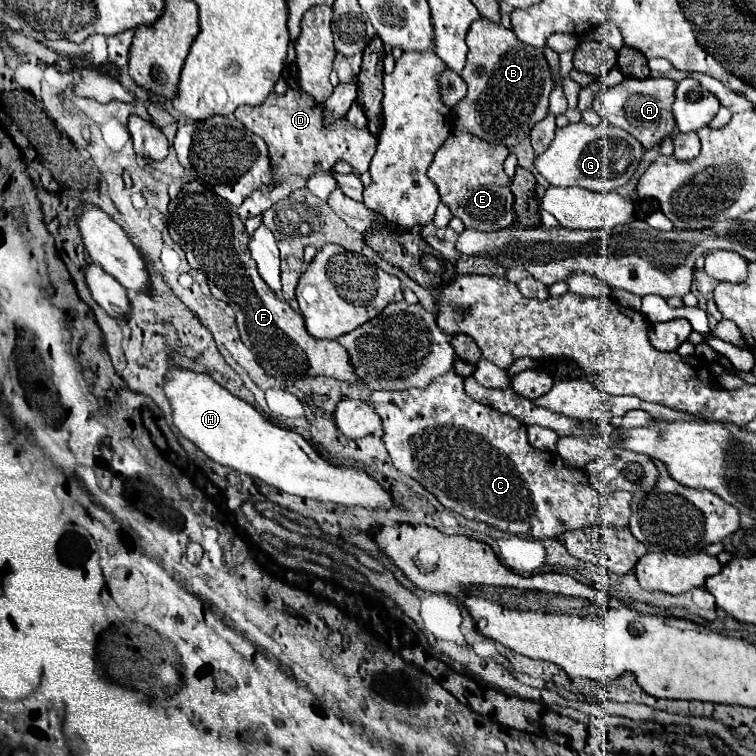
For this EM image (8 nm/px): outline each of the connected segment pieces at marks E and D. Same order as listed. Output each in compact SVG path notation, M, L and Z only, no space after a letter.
M454 129L430 163L428 177L438 187L442 203L448 205L454 217L462 219L466 229L500 231L514 223L514 195L510 191L512 181L502 169L508 153L510 151L506 147L486 143L476 135Z
M289 88L284 95L270 93L264 103L260 103L260 105L256 105L256 107L238 107L234 115L236 115L236 119L238 119L248 131L254 131L256 135L260 135L260 137L266 141L268 151L270 151L272 171L274 171L276 179L280 179L278 185L260 187L260 189L256 189L252 195L248 195L248 197L244 199L244 203L236 209L236 211L238 211L238 217L240 217L242 221L246 221L248 217L262 215L264 209L268 209L268 207L272 207L276 201L288 197L294 189L304 187L304 185L306 185L306 179L308 179L312 173L330 171L338 159L348 161L356 173L368 171L370 159L372 159L372 155L374 155L374 151L376 151L374 135L372 135L366 127L364 127L364 129L348 127L348 121L346 121L346 119L338 119L338 121L332 123L332 125L324 125L324 123L322 123L322 105L318 105L308 93L301 89Z

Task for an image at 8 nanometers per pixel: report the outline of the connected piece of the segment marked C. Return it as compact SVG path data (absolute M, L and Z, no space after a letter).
M454 373L442 375L424 391L372 391L366 399L380 415L384 425L382 441L392 457L394 467L416 479L430 491L446 509L492 525L504 533L526 535L534 539L554 539L578 527L628 527L632 495L628 491L598 493L590 487L584 471L572 471L564 465L558 453L534 449L526 439L526 425L516 417L494 411L470 399L464 391L464 381Z

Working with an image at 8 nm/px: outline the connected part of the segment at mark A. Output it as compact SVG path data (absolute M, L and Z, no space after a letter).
M668 77L624 79L616 87L604 87L602 91L598 91L592 105L606 123L622 127L624 131L634 135L646 149L650 149L656 143L660 143L664 137L668 137L676 127L672 119L672 109L670 109L674 99L674 89L676 89L676 81Z

